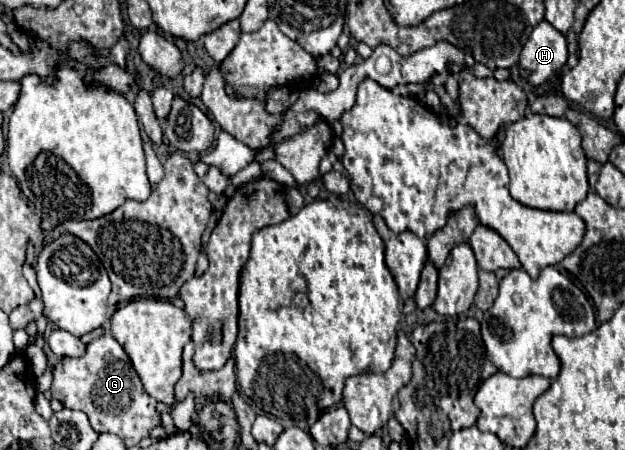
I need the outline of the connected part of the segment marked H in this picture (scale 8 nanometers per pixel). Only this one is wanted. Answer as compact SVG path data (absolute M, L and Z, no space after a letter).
M542 20L522 46L518 64L532 86L544 86L552 82L566 66L566 58L566 38Z

